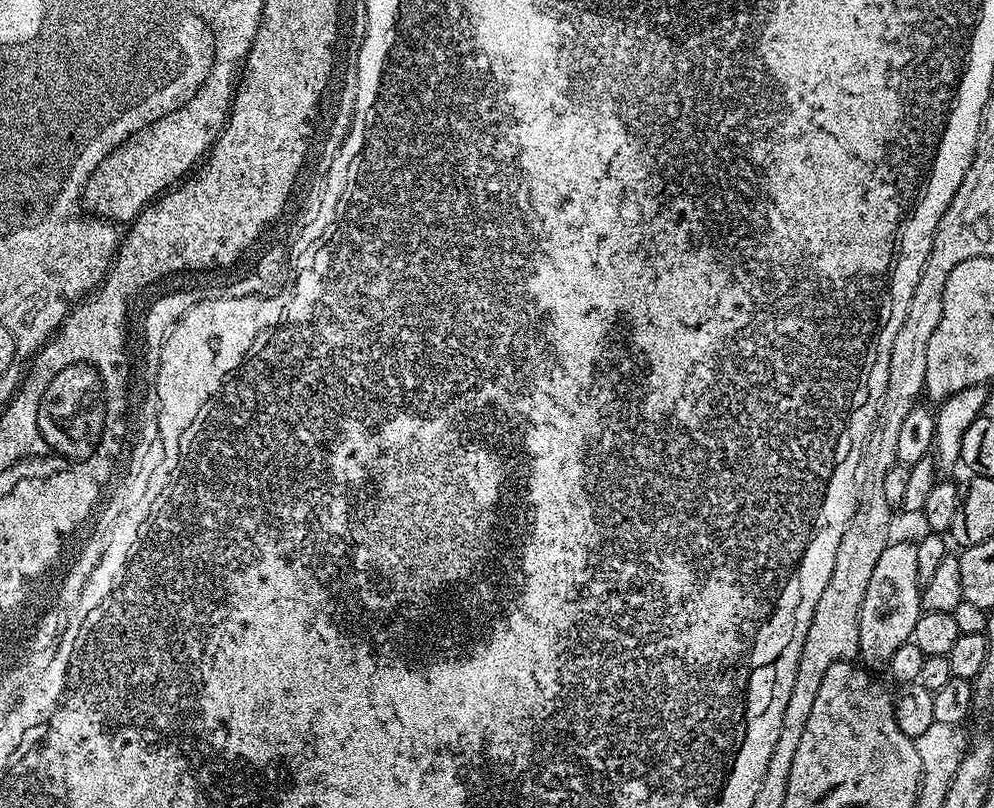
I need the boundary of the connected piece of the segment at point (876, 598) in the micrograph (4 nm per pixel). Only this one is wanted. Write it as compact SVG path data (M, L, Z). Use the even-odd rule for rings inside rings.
M891 541L886 550L882 550L877 565L874 566L873 576L866 588L866 595L862 602L862 610L859 612L859 659L861 663L870 670L885 669L890 658L898 648L912 637L914 625L921 614L920 607L920 585L918 578L918 552L913 541L896 542Z

